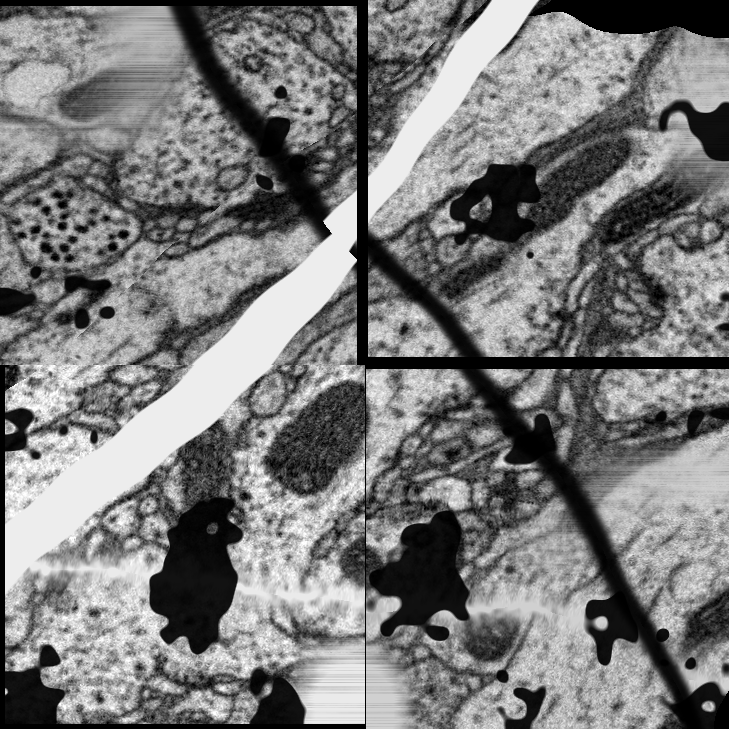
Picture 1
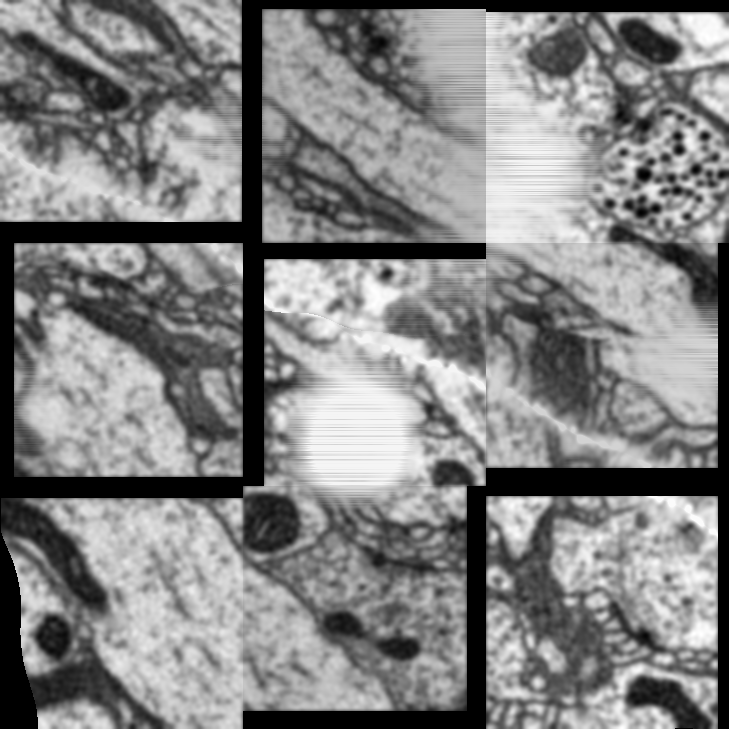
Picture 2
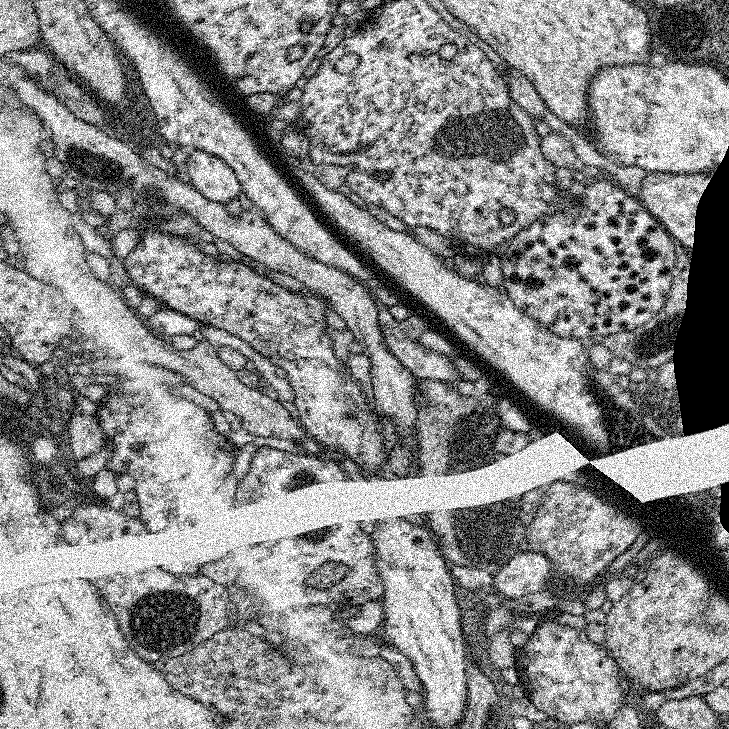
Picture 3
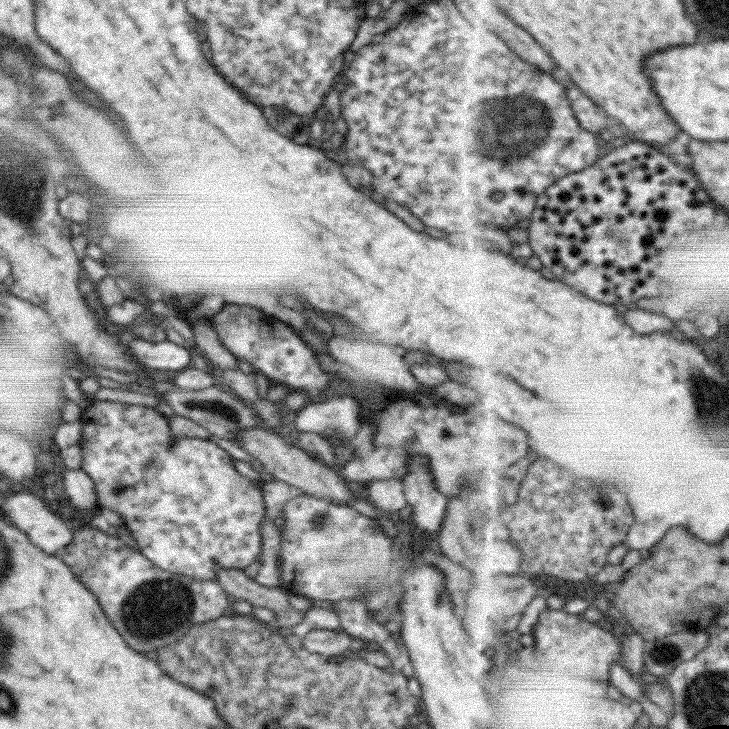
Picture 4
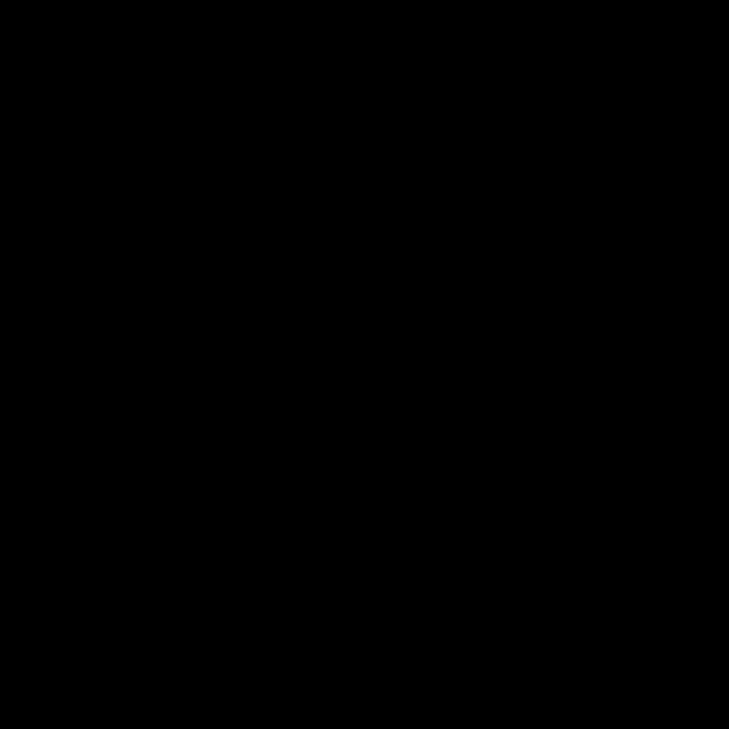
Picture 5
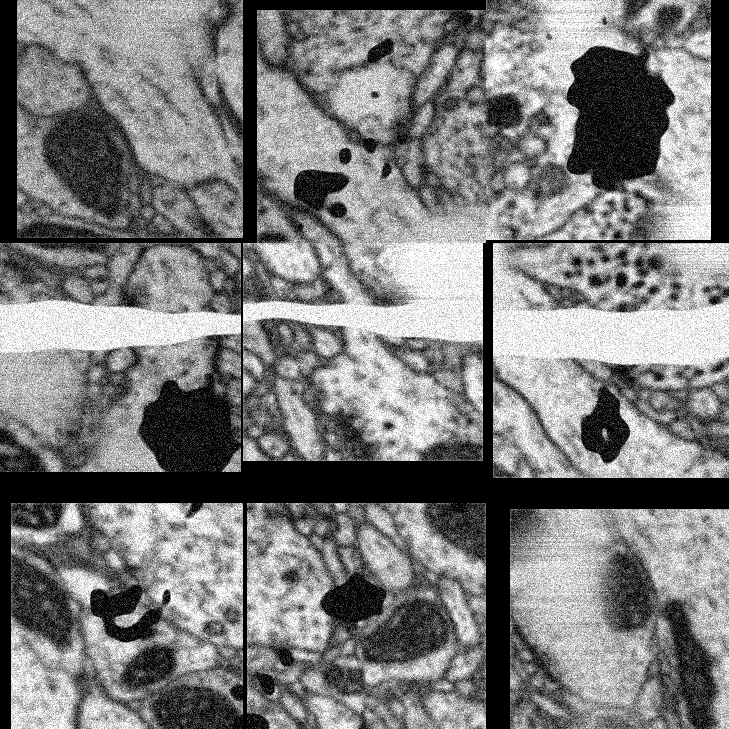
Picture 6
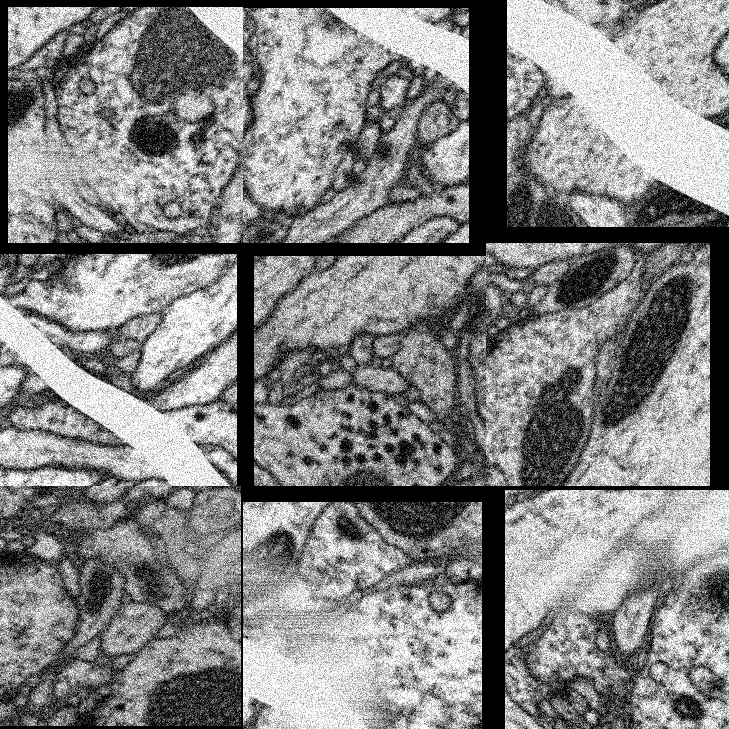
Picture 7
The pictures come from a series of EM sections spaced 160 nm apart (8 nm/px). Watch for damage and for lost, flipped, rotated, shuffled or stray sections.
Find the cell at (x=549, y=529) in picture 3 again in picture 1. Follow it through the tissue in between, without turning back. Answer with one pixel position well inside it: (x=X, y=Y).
(x=121, y=520)

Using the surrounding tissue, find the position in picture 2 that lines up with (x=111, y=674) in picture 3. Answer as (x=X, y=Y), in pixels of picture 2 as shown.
(x=228, y=604)

